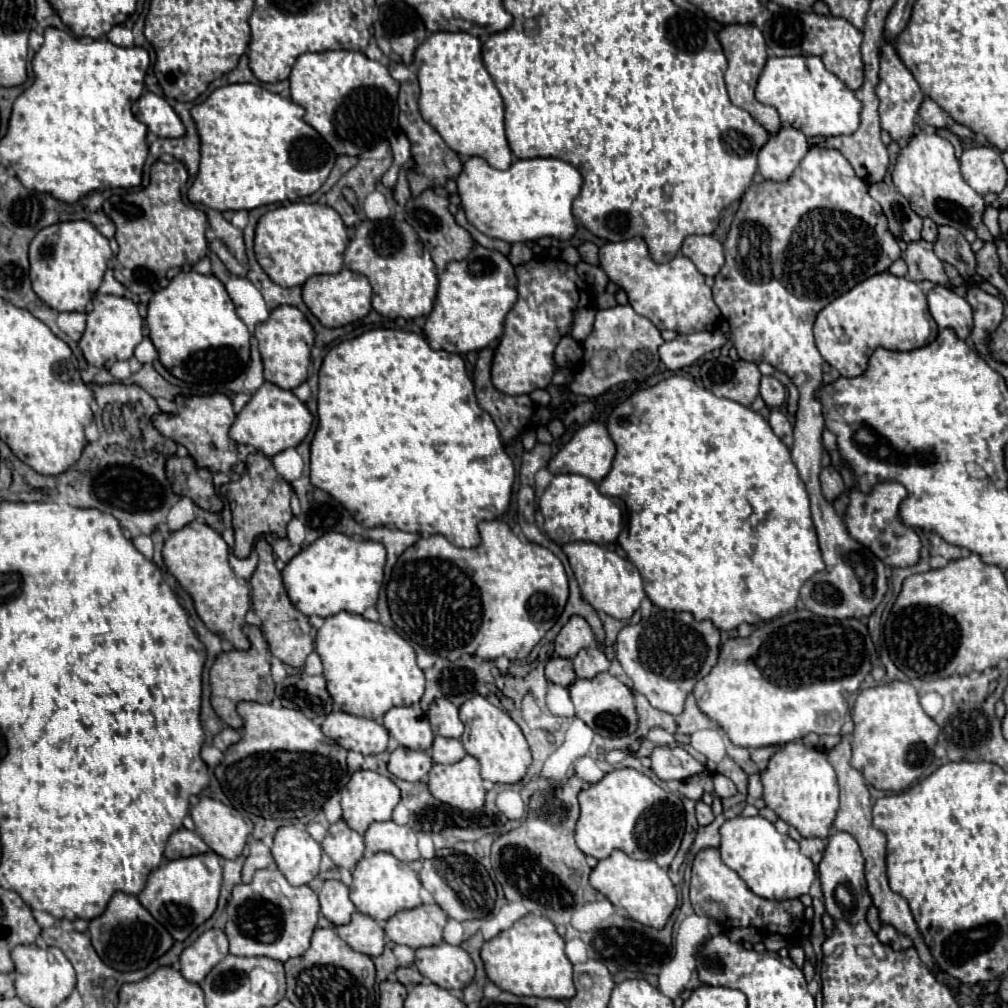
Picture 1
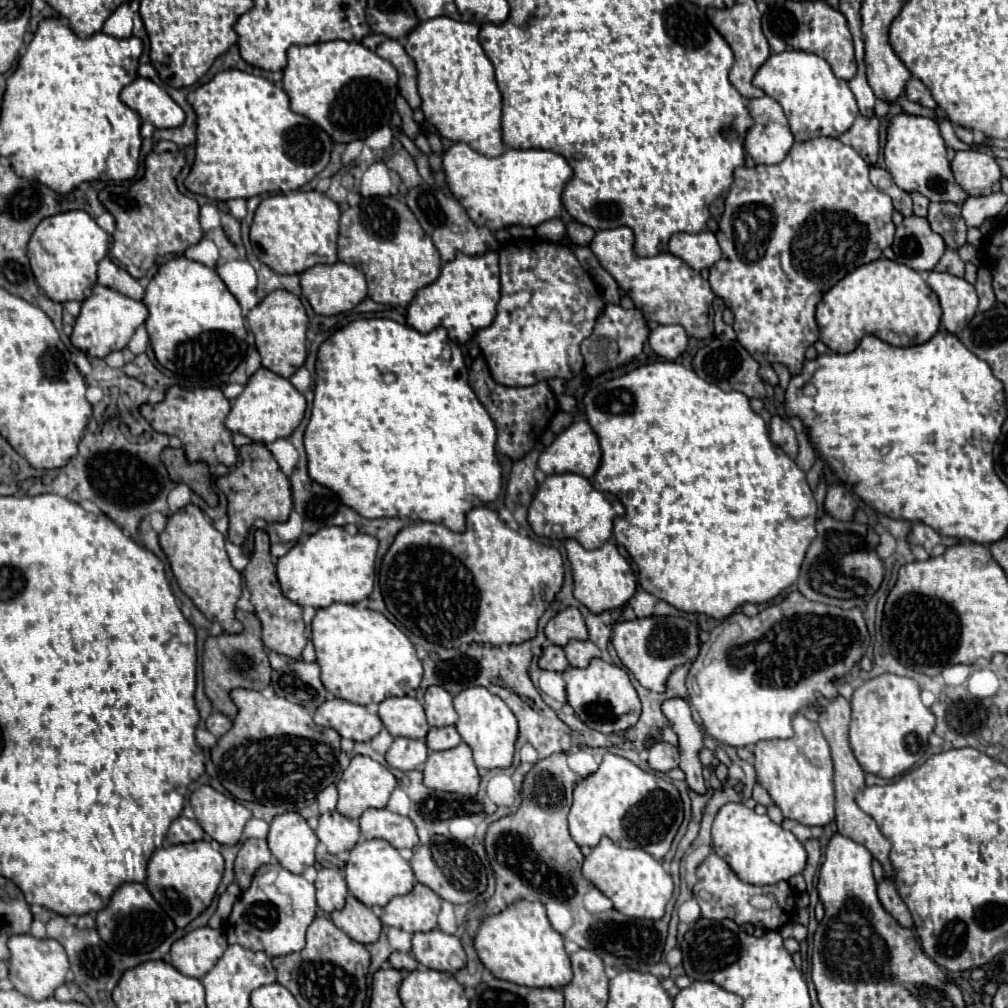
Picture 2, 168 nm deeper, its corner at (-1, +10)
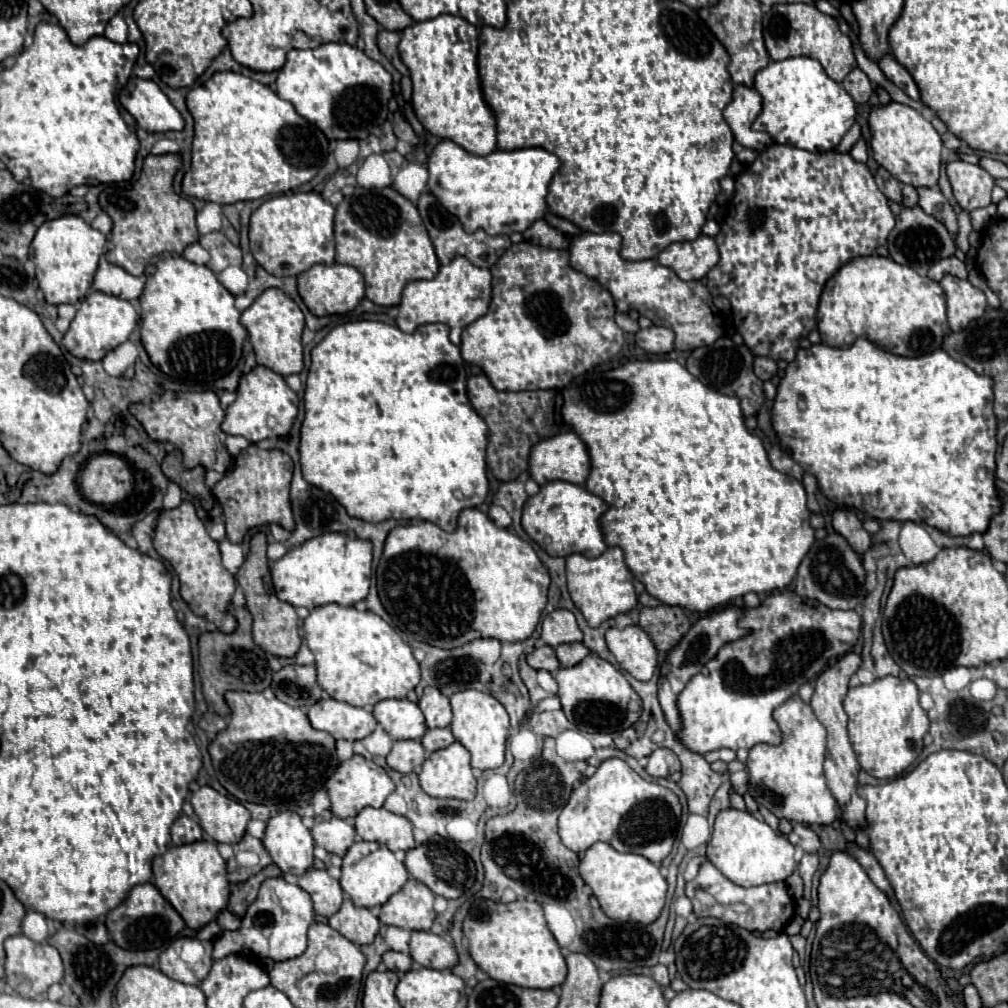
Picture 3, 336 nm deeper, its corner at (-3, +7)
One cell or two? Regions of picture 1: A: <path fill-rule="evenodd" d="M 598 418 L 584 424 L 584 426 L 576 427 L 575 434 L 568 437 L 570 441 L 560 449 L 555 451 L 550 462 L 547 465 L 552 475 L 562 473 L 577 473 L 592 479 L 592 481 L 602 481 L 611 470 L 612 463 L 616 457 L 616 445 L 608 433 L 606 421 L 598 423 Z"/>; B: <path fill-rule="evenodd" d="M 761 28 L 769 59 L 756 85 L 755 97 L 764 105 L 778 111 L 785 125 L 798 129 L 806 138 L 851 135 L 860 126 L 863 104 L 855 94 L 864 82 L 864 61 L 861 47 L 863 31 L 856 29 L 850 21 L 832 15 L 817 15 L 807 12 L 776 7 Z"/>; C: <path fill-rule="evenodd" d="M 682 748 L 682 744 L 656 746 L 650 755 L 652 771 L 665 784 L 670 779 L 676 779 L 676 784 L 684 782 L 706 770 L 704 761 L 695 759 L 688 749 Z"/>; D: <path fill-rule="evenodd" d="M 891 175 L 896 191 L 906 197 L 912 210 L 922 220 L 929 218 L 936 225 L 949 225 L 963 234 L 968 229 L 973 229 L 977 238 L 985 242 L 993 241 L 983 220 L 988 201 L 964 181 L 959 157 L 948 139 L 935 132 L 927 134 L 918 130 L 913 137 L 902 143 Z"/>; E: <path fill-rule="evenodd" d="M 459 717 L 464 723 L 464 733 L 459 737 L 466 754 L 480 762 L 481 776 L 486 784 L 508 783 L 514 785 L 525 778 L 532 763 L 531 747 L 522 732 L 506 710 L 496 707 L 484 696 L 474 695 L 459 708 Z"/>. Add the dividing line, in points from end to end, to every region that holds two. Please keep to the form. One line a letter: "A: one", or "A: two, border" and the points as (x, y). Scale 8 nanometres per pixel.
A: one
B: two, border (770, 55), (817, 55), (830, 71), (855, 91)
C: one
D: one
E: one

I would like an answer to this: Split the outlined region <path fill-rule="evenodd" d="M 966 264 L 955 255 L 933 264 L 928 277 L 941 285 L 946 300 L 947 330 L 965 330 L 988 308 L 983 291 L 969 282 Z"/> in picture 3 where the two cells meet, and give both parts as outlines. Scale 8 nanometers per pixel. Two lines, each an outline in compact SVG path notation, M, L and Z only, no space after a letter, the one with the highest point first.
M955 255L949 256L940 260L937 264L933 264L933 267L928 271L928 277L931 280L936 280L938 283L947 274L957 278L968 279L968 271L965 266L966 264L959 258L956 258Z
M947 274L938 284L945 294L947 330L965 330L966 326L986 312L988 303L985 294L968 279Z

